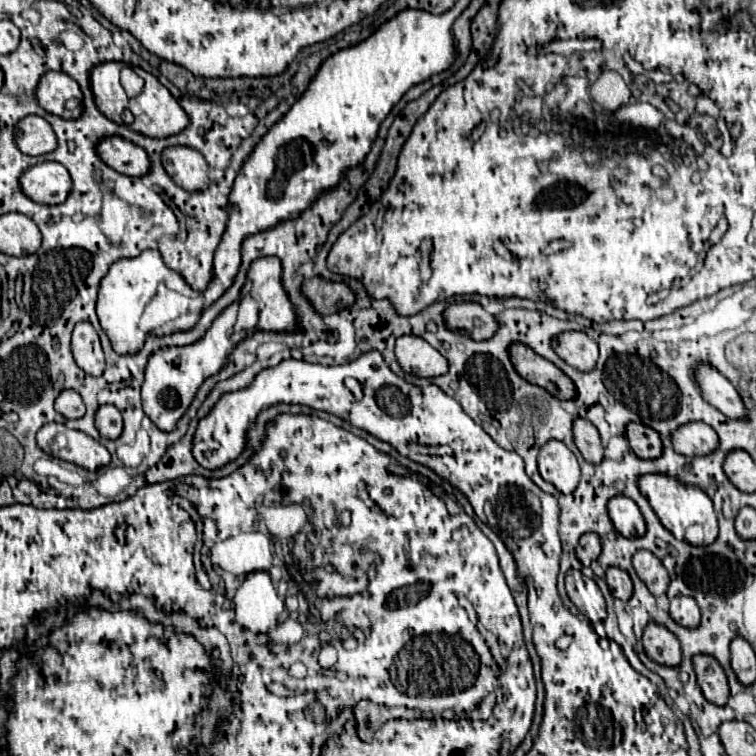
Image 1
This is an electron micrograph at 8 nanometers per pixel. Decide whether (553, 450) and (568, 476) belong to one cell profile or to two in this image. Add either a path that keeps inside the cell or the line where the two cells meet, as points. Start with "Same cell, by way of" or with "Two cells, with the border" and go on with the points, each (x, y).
Same cell, by way of (562, 458)

